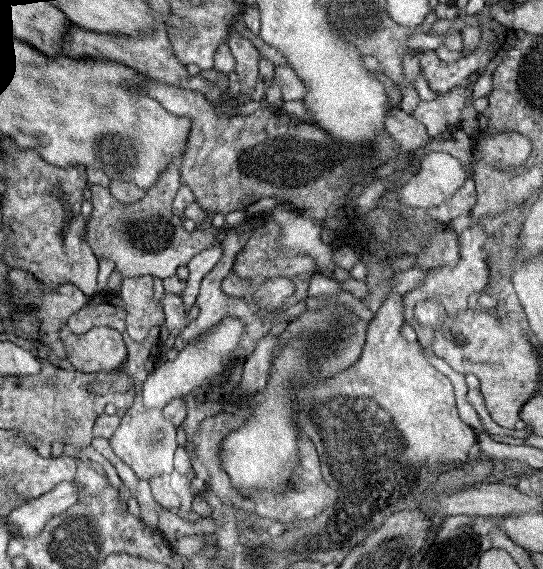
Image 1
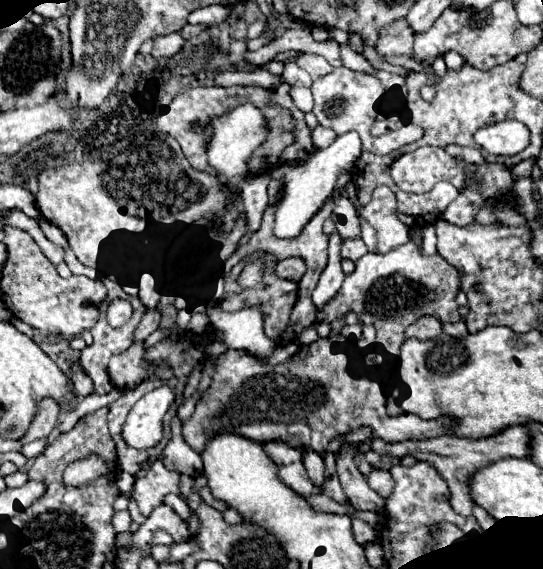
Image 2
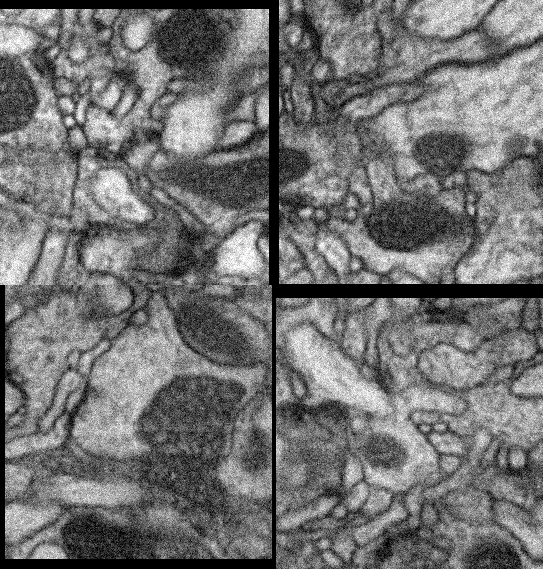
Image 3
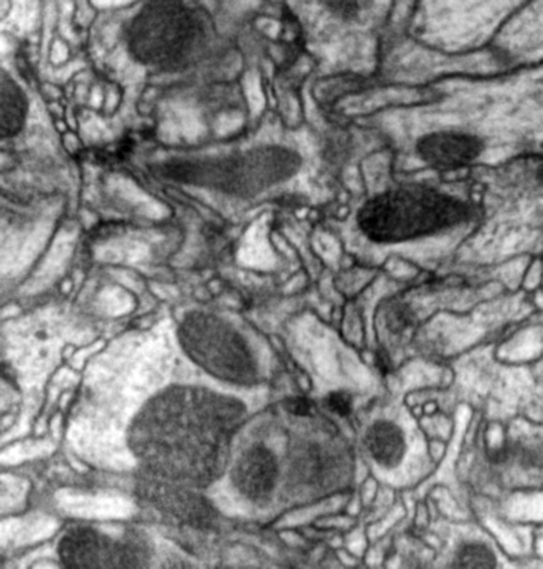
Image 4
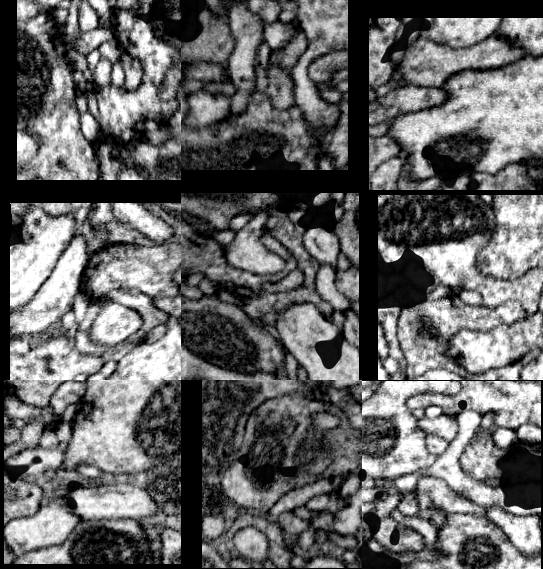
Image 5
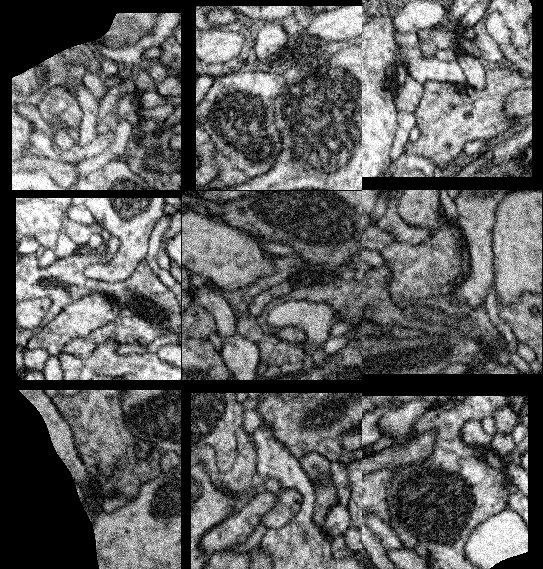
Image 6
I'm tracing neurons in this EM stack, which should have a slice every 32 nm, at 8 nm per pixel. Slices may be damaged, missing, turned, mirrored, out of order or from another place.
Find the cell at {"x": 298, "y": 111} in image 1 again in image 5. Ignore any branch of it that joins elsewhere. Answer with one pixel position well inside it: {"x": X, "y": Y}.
{"x": 202, "y": 108}

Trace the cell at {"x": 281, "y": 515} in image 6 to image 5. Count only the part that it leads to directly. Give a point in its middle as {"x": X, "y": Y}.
{"x": 321, "y": 70}

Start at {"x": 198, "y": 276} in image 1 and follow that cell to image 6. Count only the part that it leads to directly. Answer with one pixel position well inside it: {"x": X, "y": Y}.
{"x": 242, "y": 357}

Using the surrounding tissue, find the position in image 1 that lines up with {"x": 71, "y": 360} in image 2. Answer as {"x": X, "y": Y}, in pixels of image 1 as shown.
{"x": 497, "y": 285}

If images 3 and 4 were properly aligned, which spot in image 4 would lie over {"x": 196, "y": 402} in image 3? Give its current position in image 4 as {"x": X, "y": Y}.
{"x": 191, "y": 415}

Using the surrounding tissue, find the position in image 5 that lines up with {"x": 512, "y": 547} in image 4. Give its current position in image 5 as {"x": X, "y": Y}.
{"x": 519, "y": 538}

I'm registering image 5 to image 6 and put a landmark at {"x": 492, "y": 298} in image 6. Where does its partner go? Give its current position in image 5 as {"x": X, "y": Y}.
{"x": 87, "y": 219}

